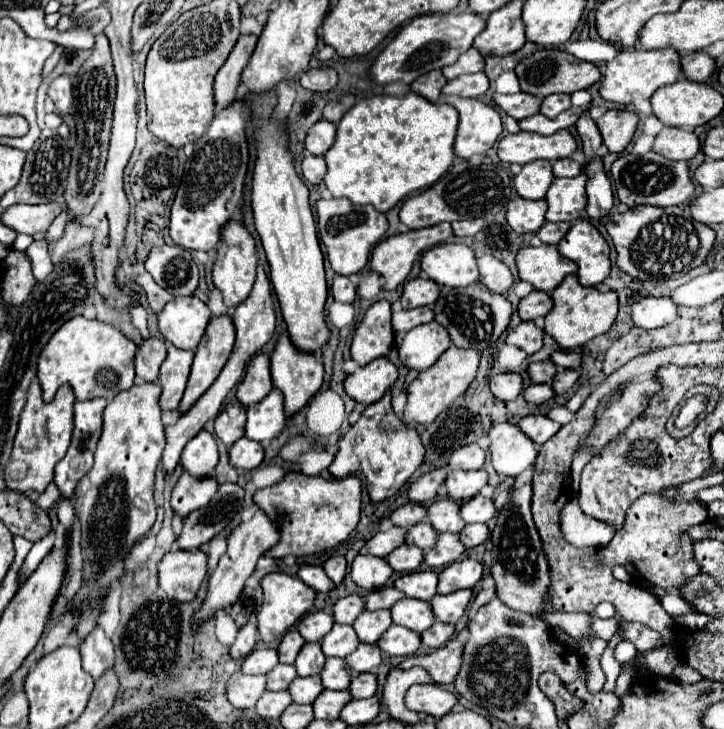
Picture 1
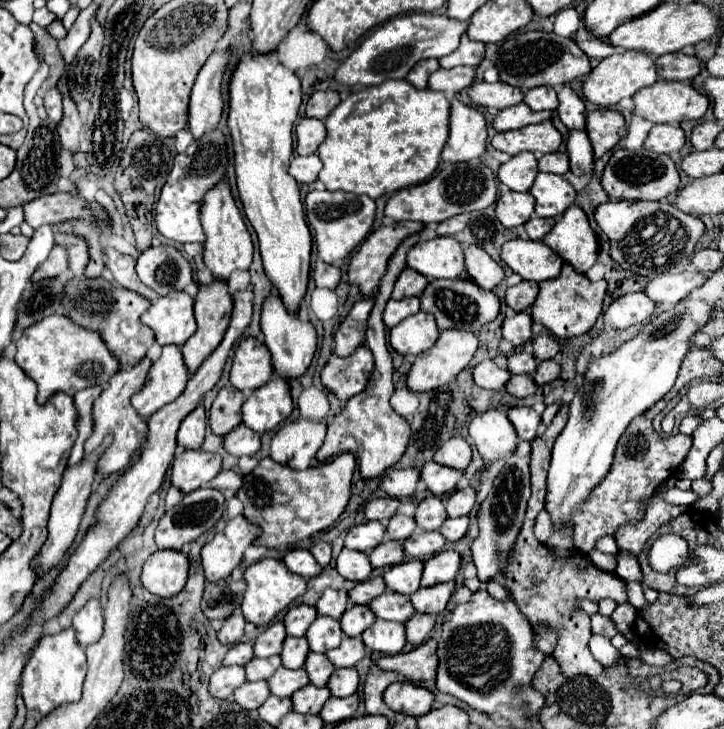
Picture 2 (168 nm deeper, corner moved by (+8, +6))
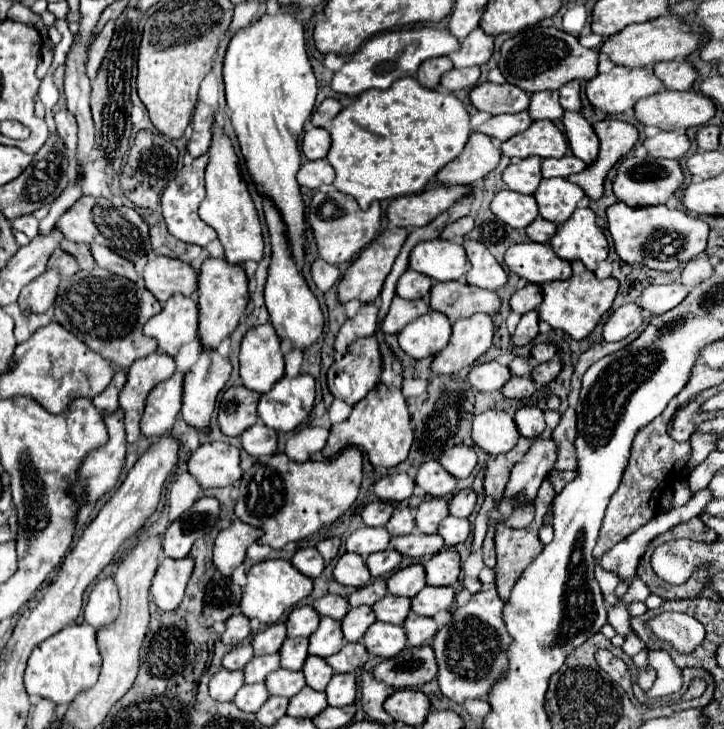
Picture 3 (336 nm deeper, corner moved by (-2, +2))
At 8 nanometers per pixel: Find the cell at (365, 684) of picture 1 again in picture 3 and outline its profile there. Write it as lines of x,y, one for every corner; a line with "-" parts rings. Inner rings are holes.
333,674
327,684
329,706
347,706
357,700
357,676
355,674

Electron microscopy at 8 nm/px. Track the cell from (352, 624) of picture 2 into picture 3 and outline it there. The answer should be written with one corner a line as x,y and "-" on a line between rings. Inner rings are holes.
359,606
359,608
351,608
347,612
347,616
341,620
341,628
343,628
343,636
347,642
359,642
363,638
363,634
367,632
367,628
375,622
375,612
371,606

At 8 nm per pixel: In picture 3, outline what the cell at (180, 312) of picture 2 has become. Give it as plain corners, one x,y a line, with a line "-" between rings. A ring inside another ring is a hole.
175,294
163,304
163,310
145,324
143,332
157,338
165,354
175,356
183,344
197,338
197,328
197,302
183,294

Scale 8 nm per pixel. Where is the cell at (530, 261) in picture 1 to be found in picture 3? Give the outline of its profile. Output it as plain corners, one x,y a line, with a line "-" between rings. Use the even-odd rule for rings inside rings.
523,242
511,246
505,252
505,264
511,272
535,284
567,280
571,276
571,264
555,256
551,246
537,242

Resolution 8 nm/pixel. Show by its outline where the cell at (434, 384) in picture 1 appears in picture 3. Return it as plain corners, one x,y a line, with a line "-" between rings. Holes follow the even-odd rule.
489,314
461,318
453,324
453,336
449,344
433,358
431,370
435,374
447,376
461,372
489,350
491,340
493,340
493,320

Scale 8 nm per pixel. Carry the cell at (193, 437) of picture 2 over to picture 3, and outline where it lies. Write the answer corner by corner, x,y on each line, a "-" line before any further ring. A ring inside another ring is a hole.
203,350
197,364
187,372
183,384
183,420
195,428
209,428
217,394
223,390
231,376
231,364
217,352

